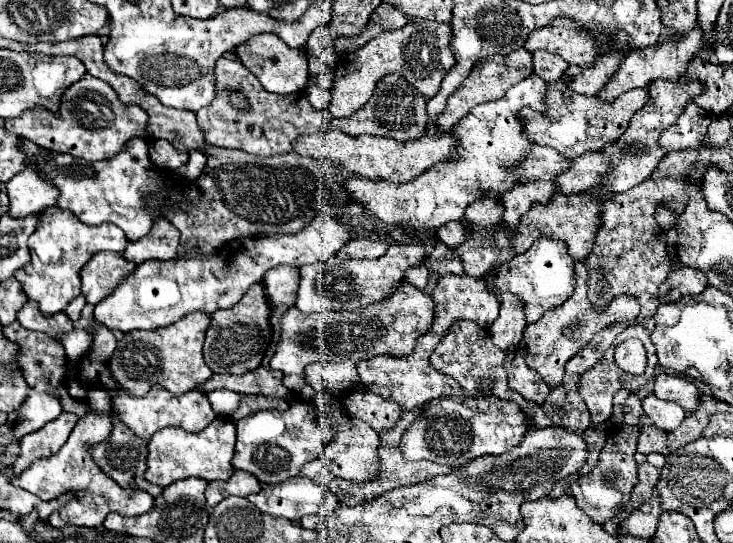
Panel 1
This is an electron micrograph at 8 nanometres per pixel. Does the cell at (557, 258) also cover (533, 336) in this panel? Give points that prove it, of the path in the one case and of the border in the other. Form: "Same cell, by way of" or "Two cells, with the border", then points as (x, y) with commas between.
Two cells, with the border (528, 325), (538, 322), (545, 312), (558, 308), (561, 304), (565, 303), (567, 298), (571, 297), (576, 284), (574, 263)

